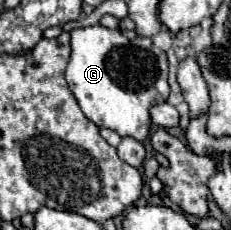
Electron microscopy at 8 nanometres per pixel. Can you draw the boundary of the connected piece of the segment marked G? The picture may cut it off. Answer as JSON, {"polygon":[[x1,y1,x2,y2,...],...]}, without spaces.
{"polygon":[[101,24,77,28,71,32,71,60,65,80,83,114,99,128,109,128,121,138,131,136,145,142,151,132,149,108,167,102,167,54,155,48,151,38,125,38,121,30,109,30]]}

